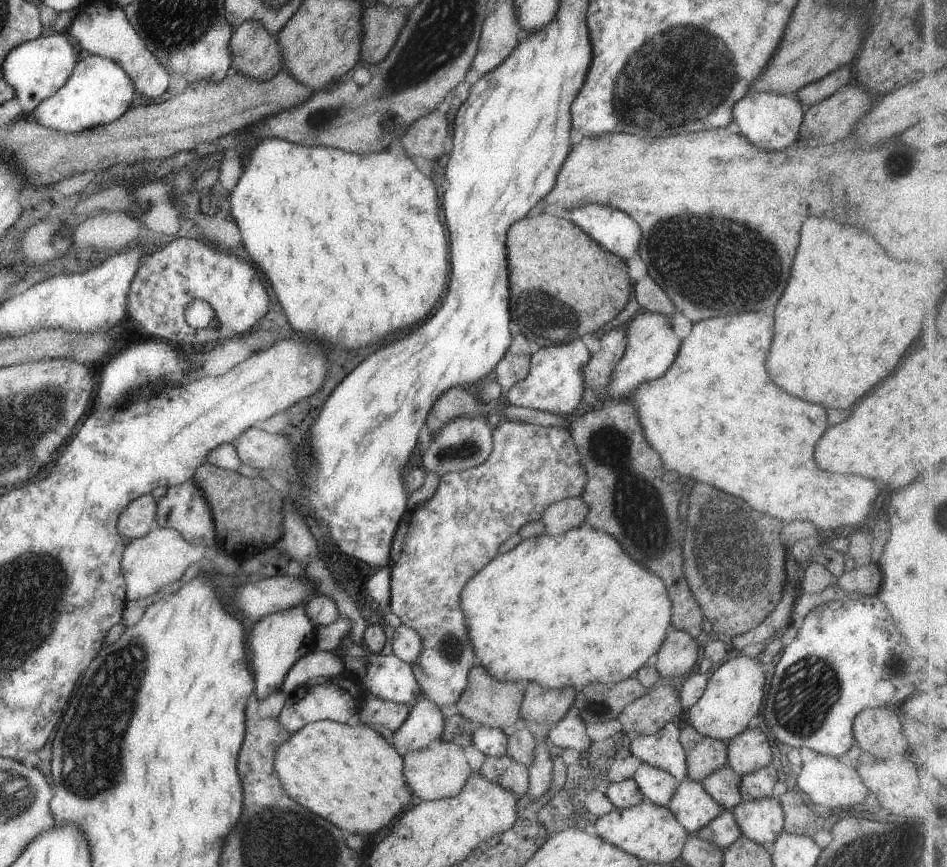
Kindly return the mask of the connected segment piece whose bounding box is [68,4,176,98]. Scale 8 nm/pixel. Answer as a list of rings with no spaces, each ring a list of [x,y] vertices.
[[[97,4],[94,8],[83,7],[82,13],[77,14],[70,22],[68,36],[77,39],[83,53],[115,61],[115,64],[118,64],[130,77],[134,90],[147,98],[161,96],[167,87],[176,81],[173,74],[163,68],[163,65],[155,60],[143,42],[137,38],[123,10],[119,10],[117,6]]]

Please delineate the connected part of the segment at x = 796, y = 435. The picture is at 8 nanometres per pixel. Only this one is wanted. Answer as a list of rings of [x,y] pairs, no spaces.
[[[738,312],[733,316],[719,316],[719,318],[708,318],[692,323],[689,335],[680,342],[677,354],[669,368],[659,378],[648,383],[638,384],[628,396],[636,410],[644,439],[659,454],[665,471],[673,470],[673,472],[679,474],[680,478],[693,478],[697,483],[703,482],[703,484],[709,484],[717,490],[725,490],[727,494],[739,496],[753,510],[757,510],[761,514],[775,516],[775,518],[779,518],[785,523],[807,521],[813,523],[816,528],[821,528],[821,530],[835,532],[839,532],[845,526],[860,526],[861,521],[869,514],[871,504],[877,496],[877,486],[875,486],[875,482],[865,480],[861,476],[839,476],[839,474],[819,472],[819,468],[815,468],[815,464],[811,460],[811,452],[813,452],[815,442],[819,440],[819,436],[827,428],[825,410],[817,405],[801,402],[797,398],[789,398],[785,392],[779,392],[779,388],[775,388],[775,384],[771,384],[771,380],[767,378],[767,372],[763,370],[763,356],[765,356],[765,352],[769,348],[769,342],[771,342],[771,326],[773,326],[773,318],[767,316],[767,314],[761,314],[761,312]]]

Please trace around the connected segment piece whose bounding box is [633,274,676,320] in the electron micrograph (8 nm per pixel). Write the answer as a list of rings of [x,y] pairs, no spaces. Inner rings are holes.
[[[648,274],[635,281],[633,290],[641,311],[659,313],[671,320],[676,312],[673,303]]]

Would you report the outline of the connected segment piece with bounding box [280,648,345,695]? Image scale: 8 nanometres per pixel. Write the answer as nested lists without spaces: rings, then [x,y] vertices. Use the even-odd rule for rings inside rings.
[[[315,648],[291,665],[280,690],[288,695],[298,686],[305,686],[311,677],[334,677],[344,670],[343,661],[339,660],[333,651],[320,651]]]

